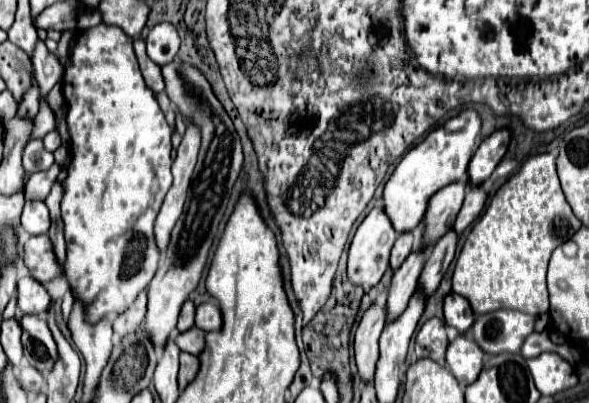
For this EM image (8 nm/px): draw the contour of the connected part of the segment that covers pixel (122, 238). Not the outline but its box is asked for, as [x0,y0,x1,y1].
[62,22,172,322]

